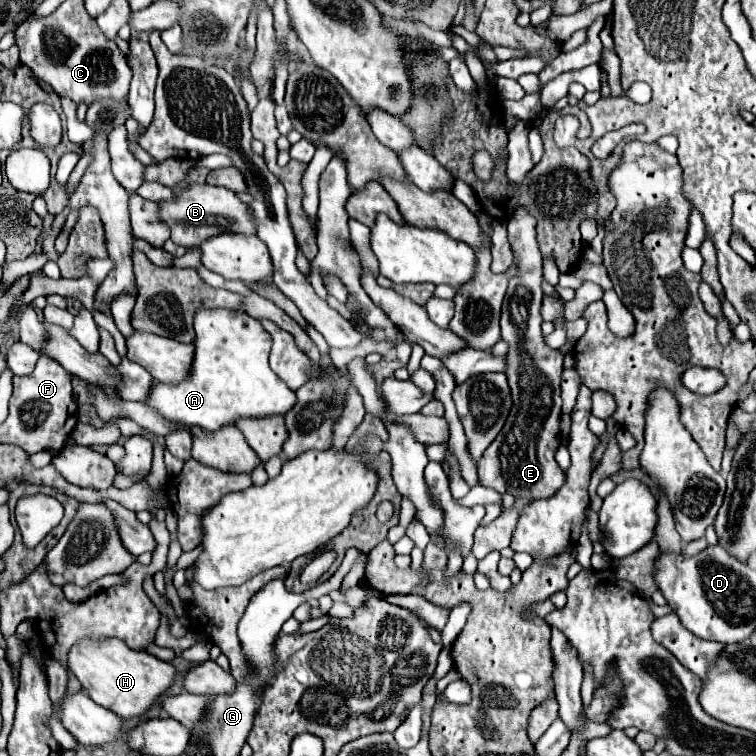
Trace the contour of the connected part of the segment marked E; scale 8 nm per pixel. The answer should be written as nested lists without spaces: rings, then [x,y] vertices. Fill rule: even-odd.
[[[517,206],[513,218],[507,222],[509,228],[509,242],[511,248],[515,248],[515,252],[519,254],[519,276],[511,280],[505,300],[503,300],[503,312],[501,312],[501,338],[509,344],[509,352],[507,352],[507,380],[509,380],[509,388],[511,388],[511,398],[513,398],[513,408],[511,414],[501,430],[501,434],[493,440],[493,444],[485,450],[483,458],[479,460],[479,484],[485,488],[493,488],[499,494],[513,494],[513,496],[529,496],[529,498],[545,498],[555,494],[563,482],[565,482],[565,474],[563,470],[557,466],[553,454],[559,448],[559,418],[562,415],[562,399],[561,394],[561,376],[563,372],[563,354],[559,350],[553,350],[545,344],[543,336],[541,336],[541,300],[543,300],[543,292],[541,292],[541,280],[543,280],[543,256],[537,248],[537,240],[535,240],[535,218],[529,214],[529,210],[525,206]]]

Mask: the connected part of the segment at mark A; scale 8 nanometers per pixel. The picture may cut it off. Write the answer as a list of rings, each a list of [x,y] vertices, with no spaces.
[[[197,308],[195,310],[195,358],[189,370],[189,378],[179,384],[161,384],[155,382],[151,386],[151,396],[147,396],[147,406],[169,422],[185,424],[185,426],[201,426],[205,430],[217,430],[223,424],[233,424],[237,418],[261,418],[273,414],[287,414],[295,404],[295,392],[287,388],[287,384],[269,368],[269,348],[271,336],[269,332],[241,310],[229,308]]]

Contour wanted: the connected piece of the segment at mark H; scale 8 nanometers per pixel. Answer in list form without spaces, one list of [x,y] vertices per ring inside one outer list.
[[[79,640],[67,658],[69,672],[79,680],[81,690],[99,706],[121,718],[143,716],[155,698],[165,694],[175,680],[175,668],[145,650],[131,650],[123,640]]]

